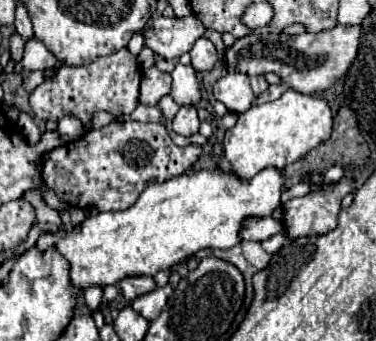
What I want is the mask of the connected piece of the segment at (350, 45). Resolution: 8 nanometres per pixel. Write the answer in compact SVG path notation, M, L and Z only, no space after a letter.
M336 25L320 33L300 33L300 35L246 35L236 39L232 47L224 51L224 61L232 69L240 69L246 75L266 75L276 73L286 85L298 93L316 95L334 85L336 79L344 77L350 63L354 61L360 45L360 27Z

